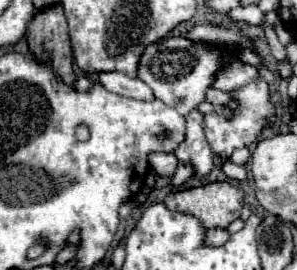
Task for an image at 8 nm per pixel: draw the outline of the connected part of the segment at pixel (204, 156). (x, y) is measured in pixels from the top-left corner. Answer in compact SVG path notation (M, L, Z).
M192 110L186 116L186 140L178 146L174 152L180 162L190 162L198 180L206 180L206 176L212 170L212 150L204 138L202 132L202 114L198 110Z

